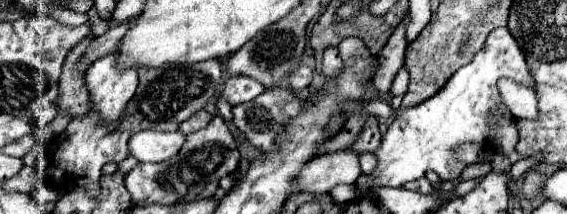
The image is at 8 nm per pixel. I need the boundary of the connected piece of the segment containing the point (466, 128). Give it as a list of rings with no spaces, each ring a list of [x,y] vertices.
[[[496,28],[474,60],[456,70],[432,98],[412,108],[398,108],[394,122],[382,138],[382,146],[376,150],[378,166],[372,172],[374,182],[378,186],[398,188],[422,178],[426,170],[434,170],[440,180],[456,180],[466,168],[466,164],[456,158],[456,146],[472,142],[494,148],[496,116],[500,110],[506,110],[506,102],[498,94],[498,78],[512,78],[526,88],[534,88],[522,50],[508,28]]]

